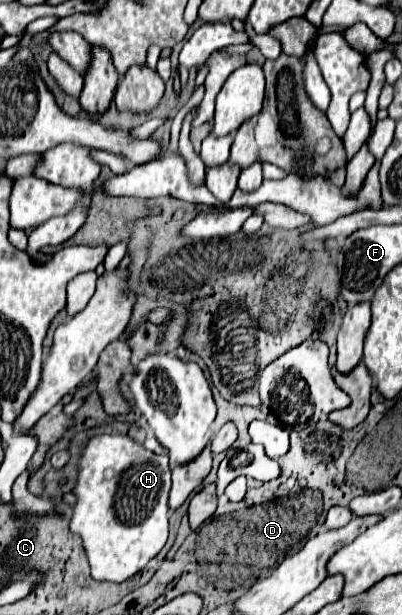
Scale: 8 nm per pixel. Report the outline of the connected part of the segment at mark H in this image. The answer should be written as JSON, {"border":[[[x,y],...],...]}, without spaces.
{"border":[[[94,434],[82,444],[78,458],[78,482],[74,486],[76,504],[72,506],[70,532],[82,538],[88,554],[92,576],[108,582],[124,582],[140,572],[152,560],[168,538],[168,494],[170,494],[170,464],[166,454],[154,454],[142,442],[128,434]]]}

